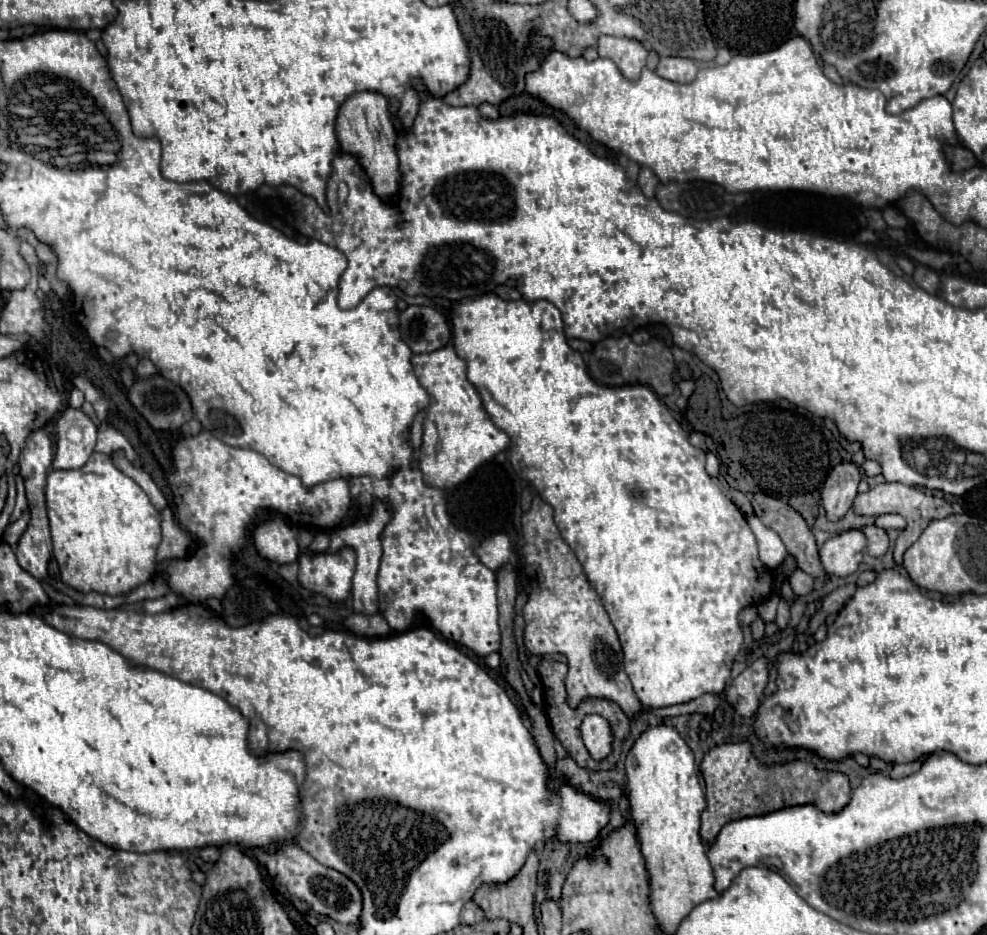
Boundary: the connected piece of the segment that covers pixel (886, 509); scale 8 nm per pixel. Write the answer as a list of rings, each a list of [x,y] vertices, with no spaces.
[[[878,484],[874,486],[872,490],[864,492],[864,494],[858,494],[856,500],[854,500],[854,510],[858,514],[864,514],[864,516],[878,516],[878,514],[900,514],[906,518],[906,528],[902,532],[902,536],[898,538],[898,544],[894,548],[894,560],[900,564],[902,562],[902,554],[906,552],[906,548],[910,548],[910,544],[914,544],[918,540],[918,536],[922,534],[922,530],[926,528],[926,524],[934,518],[944,518],[944,516],[950,516],[954,510],[952,506],[942,498],[942,496],[936,496],[936,494],[930,494],[926,490],[920,490],[920,488],[912,488],[912,486],[906,486],[906,484]]]

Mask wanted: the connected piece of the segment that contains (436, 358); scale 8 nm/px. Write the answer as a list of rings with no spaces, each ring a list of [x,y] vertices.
[[[452,346],[414,354],[412,368],[430,396],[430,408],[424,418],[420,470],[426,484],[436,488],[458,486],[478,464],[504,452],[510,446],[510,438],[496,426],[490,426],[490,418],[482,406],[478,390],[466,378],[466,362],[456,356]]]

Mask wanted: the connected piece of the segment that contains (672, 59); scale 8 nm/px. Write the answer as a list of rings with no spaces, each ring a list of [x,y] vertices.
[[[664,56],[658,62],[656,68],[658,76],[672,80],[672,82],[680,82],[680,84],[688,84],[696,78],[698,74],[698,66],[694,60],[690,58],[680,58],[680,56]]]

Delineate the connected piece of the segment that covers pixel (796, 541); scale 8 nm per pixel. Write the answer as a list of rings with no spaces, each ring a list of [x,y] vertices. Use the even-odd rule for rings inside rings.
[[[756,494],[752,500],[752,506],[754,506],[756,516],[766,526],[774,528],[774,532],[778,532],[782,536],[788,552],[792,556],[796,556],[800,570],[804,570],[806,574],[810,574],[812,578],[822,580],[822,582],[826,582],[830,578],[826,574],[826,570],[822,568],[822,562],[818,556],[818,546],[816,546],[816,540],[810,532],[808,524],[794,508],[790,508],[782,500],[770,498],[766,494]]]

